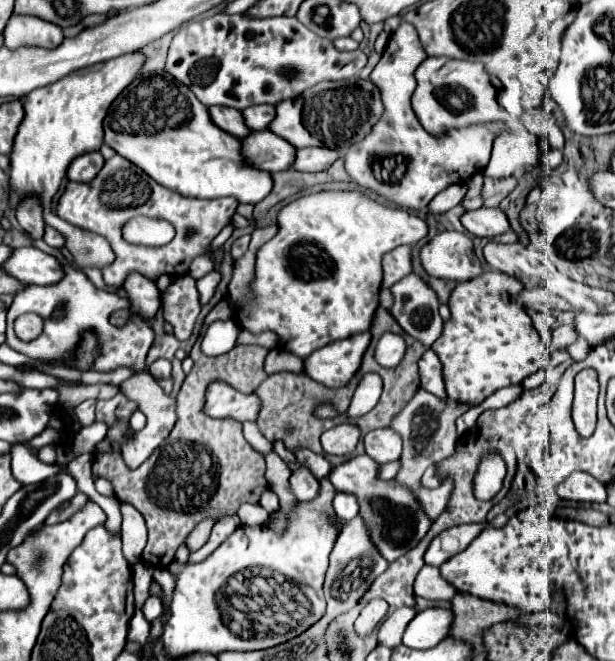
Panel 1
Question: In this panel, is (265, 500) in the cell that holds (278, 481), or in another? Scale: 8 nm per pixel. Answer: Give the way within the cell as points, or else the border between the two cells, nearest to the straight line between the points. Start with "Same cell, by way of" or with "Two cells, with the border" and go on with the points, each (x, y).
Two cells, with the border (269, 488), (271, 488), (271, 490), (273, 490), (273, 492), (275, 492), (279, 497), (280, 512)

